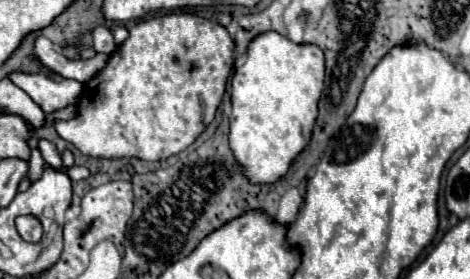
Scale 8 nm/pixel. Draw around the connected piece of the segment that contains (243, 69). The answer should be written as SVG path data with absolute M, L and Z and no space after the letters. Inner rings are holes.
M267 32L257 36L249 50L247 60L243 66L237 68L233 82L231 82L231 132L229 132L229 146L235 154L239 166L243 166L243 174L251 178L255 184L273 184L289 170L295 156L309 144L311 130L315 126L315 118L319 114L317 102L323 92L325 80L325 60L323 52L313 44L295 44L289 38Z

